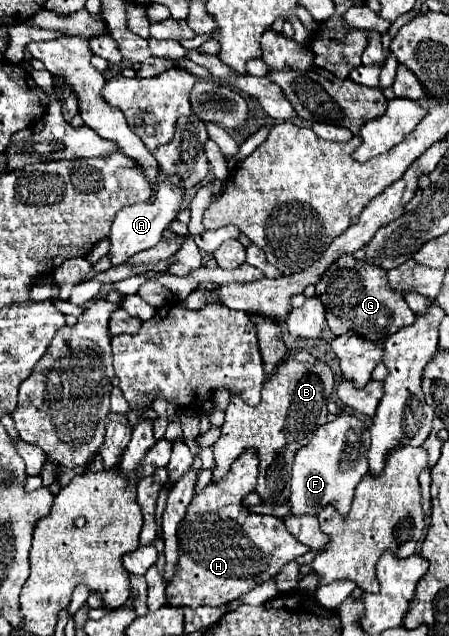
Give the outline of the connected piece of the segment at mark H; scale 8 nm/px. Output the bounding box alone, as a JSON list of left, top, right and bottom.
[166,451,308,607]

